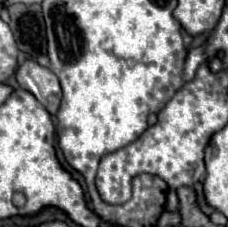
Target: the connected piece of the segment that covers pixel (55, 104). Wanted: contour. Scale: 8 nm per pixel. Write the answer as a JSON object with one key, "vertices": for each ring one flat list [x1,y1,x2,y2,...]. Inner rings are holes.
{"vertices":[[28,58,18,66,16,80,24,90,32,92,52,116,56,116,62,100,62,90,58,78,50,68,44,68,36,60]]}

